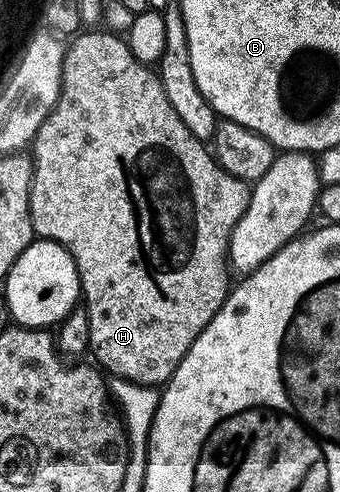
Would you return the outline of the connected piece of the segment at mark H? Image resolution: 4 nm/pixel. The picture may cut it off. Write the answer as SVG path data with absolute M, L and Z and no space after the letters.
M112 31L85 32L78 32L68 42L62 63L61 94L54 109L47 115L31 142L31 150L33 149L33 153L31 152L33 178L29 192L31 223L38 238L59 243L73 256L81 280L81 297L90 319L88 352L93 355L92 360L106 374L113 377L122 377L140 385L161 387L172 379L174 371L195 343L195 339L207 327L207 323L211 323L211 319L223 307L229 295L231 288L229 236L247 211L251 185L250 182L241 181L235 175L223 171L217 158L207 148L206 142L195 139L195 135L187 131L183 119L175 115L175 107L171 107L167 94L163 92L163 83L156 72L139 59L135 59L135 55L131 55L128 40L124 36Z

